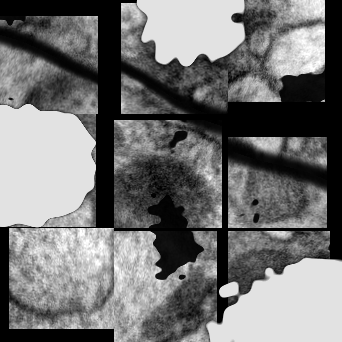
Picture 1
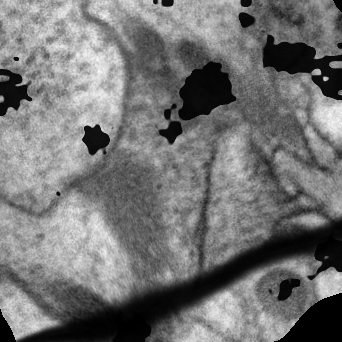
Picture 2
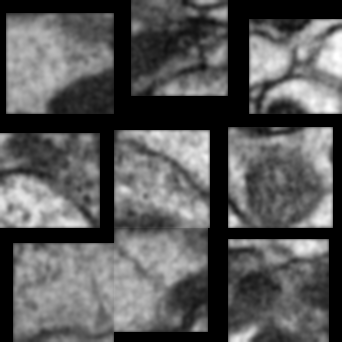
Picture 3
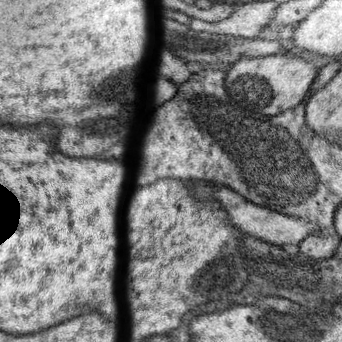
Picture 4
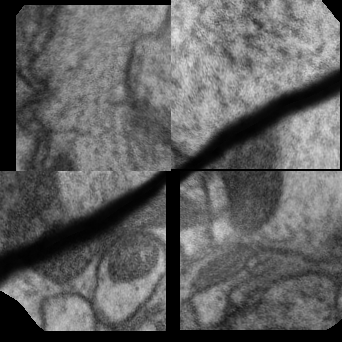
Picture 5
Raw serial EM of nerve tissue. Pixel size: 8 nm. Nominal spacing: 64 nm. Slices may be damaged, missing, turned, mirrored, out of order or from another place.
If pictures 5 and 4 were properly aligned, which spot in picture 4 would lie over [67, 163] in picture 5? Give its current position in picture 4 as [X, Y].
[205, 276]

